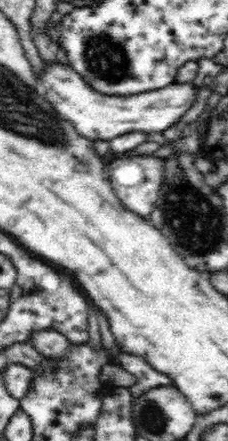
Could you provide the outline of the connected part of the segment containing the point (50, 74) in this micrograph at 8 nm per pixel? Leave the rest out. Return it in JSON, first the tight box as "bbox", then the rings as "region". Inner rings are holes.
{"bbox":[39,62,199,142],"region":[[[58,62],[46,63],[40,79],[43,83],[39,83],[39,88],[46,93],[50,103],[55,103],[54,109],[59,111],[59,115],[63,115],[63,119],[73,123],[79,135],[91,141],[109,142],[119,135],[133,133],[133,131],[147,134],[162,133],[179,122],[187,110],[193,107],[199,91],[193,83],[173,83],[167,87],[137,95],[103,95],[83,81],[80,73]]]}

